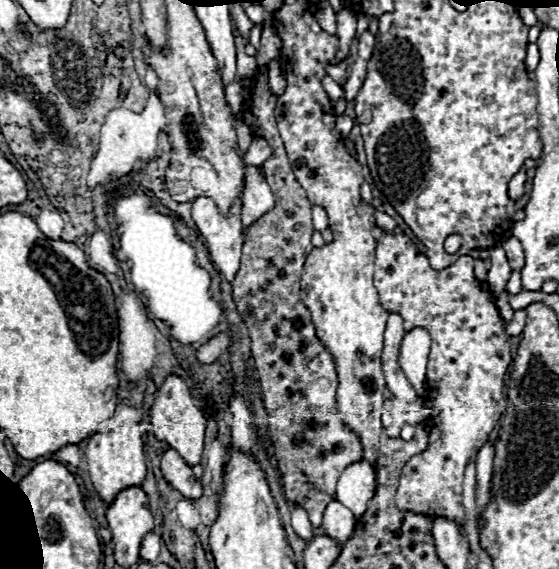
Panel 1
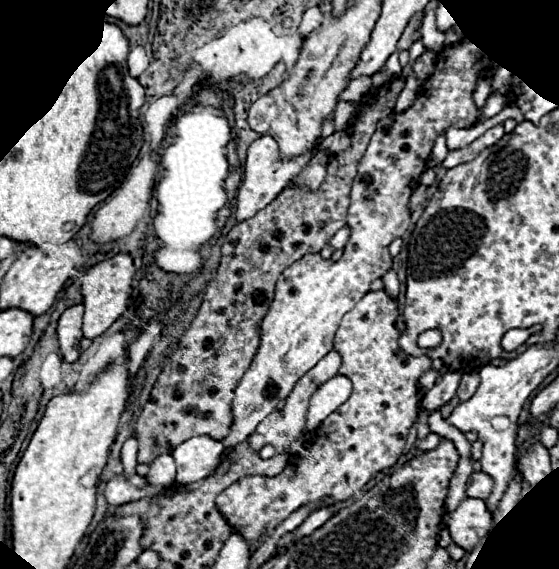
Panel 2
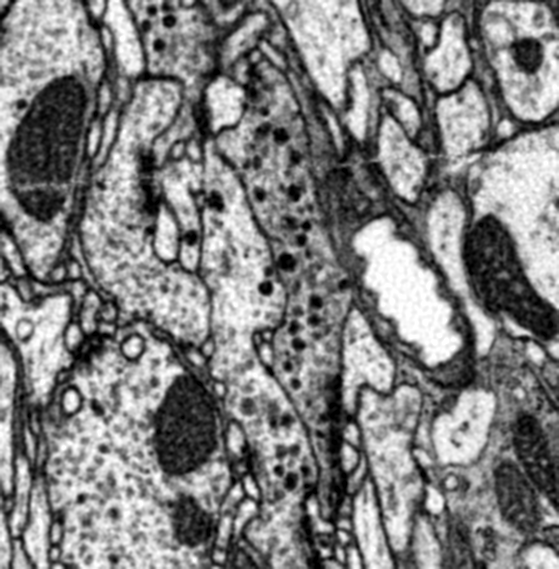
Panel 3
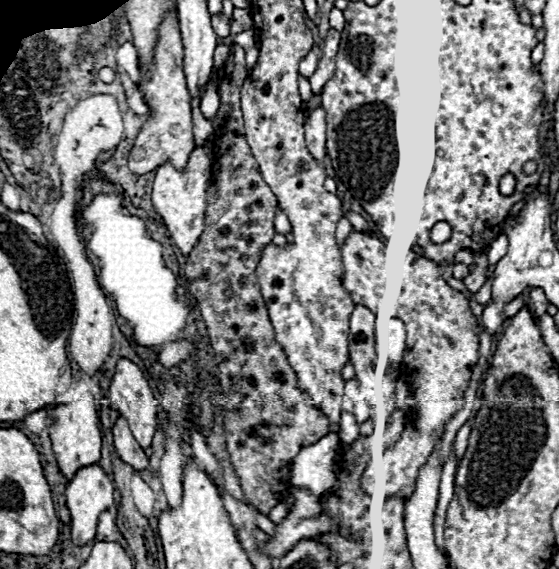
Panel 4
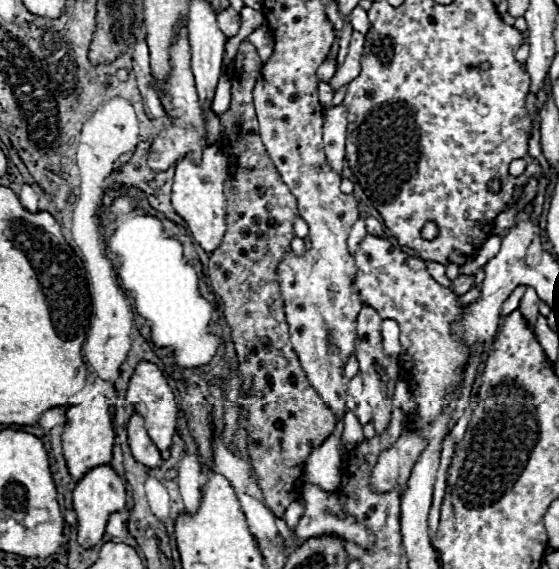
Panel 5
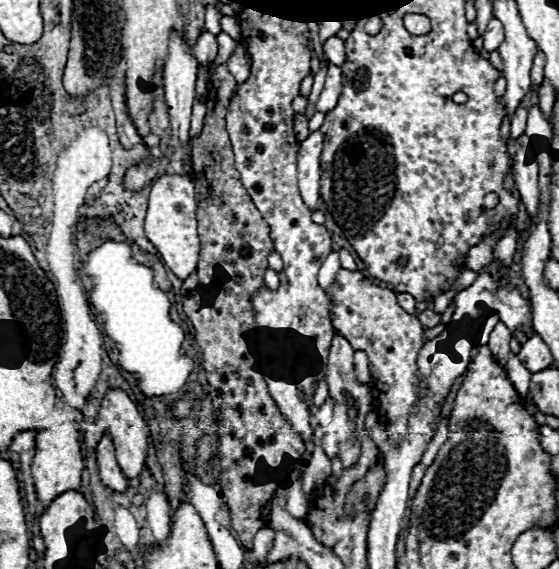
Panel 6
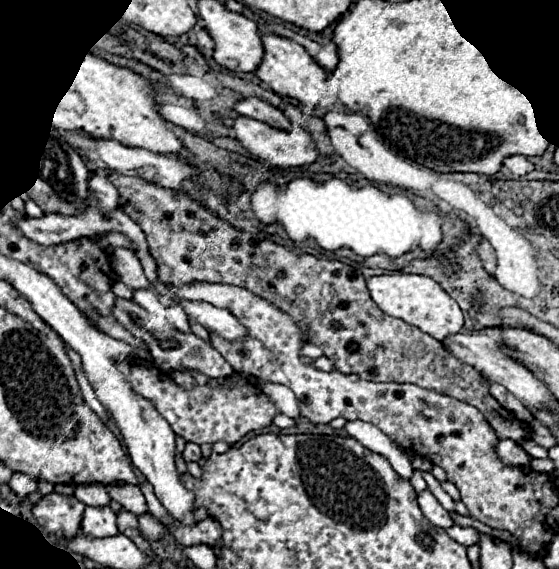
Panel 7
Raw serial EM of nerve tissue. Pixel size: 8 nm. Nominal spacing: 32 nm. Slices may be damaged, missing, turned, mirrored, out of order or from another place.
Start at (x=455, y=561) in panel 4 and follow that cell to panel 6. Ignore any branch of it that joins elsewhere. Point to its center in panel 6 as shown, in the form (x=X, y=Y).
(x=492, y=481)

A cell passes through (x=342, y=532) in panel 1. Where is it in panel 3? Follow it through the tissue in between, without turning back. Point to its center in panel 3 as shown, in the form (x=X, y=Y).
(x=243, y=71)

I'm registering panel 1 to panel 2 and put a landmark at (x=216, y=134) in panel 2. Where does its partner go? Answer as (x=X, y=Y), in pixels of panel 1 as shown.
(x=158, y=229)

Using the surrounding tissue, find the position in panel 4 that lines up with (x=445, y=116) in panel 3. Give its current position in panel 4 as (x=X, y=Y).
(x=91, y=440)

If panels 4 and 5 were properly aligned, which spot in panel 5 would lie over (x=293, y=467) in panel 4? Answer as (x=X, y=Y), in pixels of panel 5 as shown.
(x=304, y=467)

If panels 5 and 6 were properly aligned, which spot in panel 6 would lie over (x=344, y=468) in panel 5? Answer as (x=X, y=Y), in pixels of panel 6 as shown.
(x=312, y=498)

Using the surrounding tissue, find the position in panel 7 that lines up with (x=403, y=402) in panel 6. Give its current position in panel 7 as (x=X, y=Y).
(x=138, y=385)

